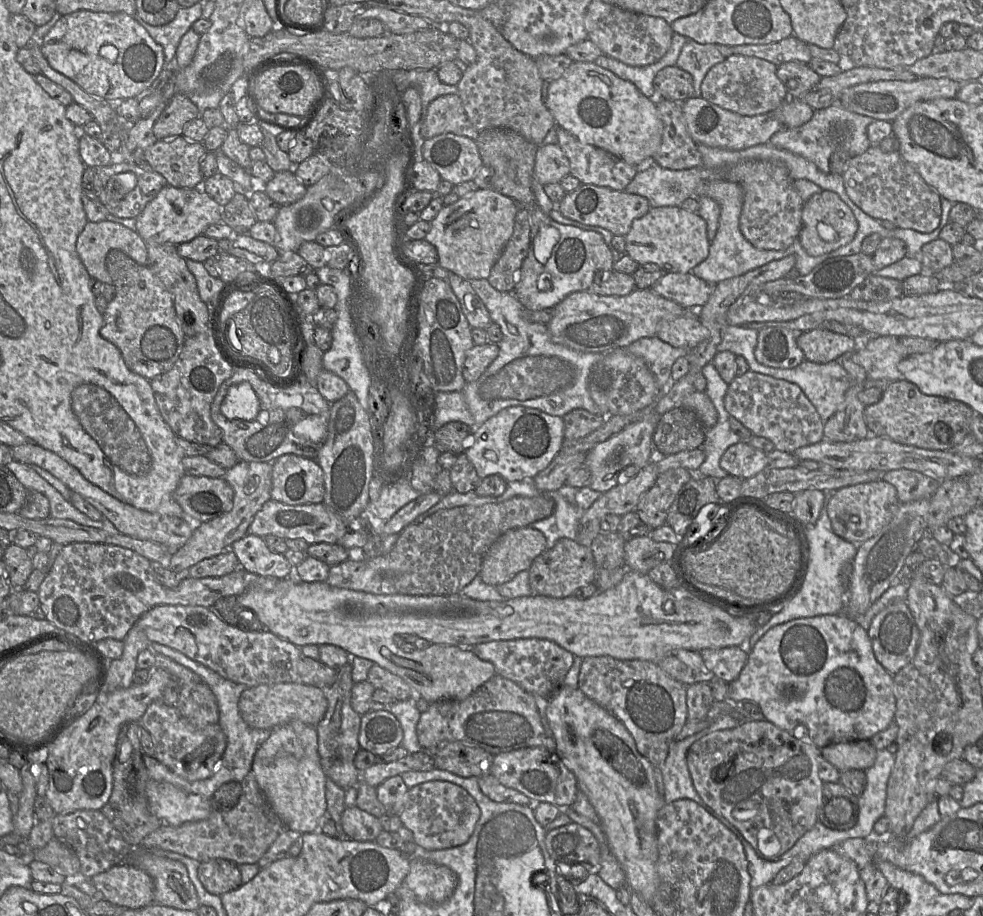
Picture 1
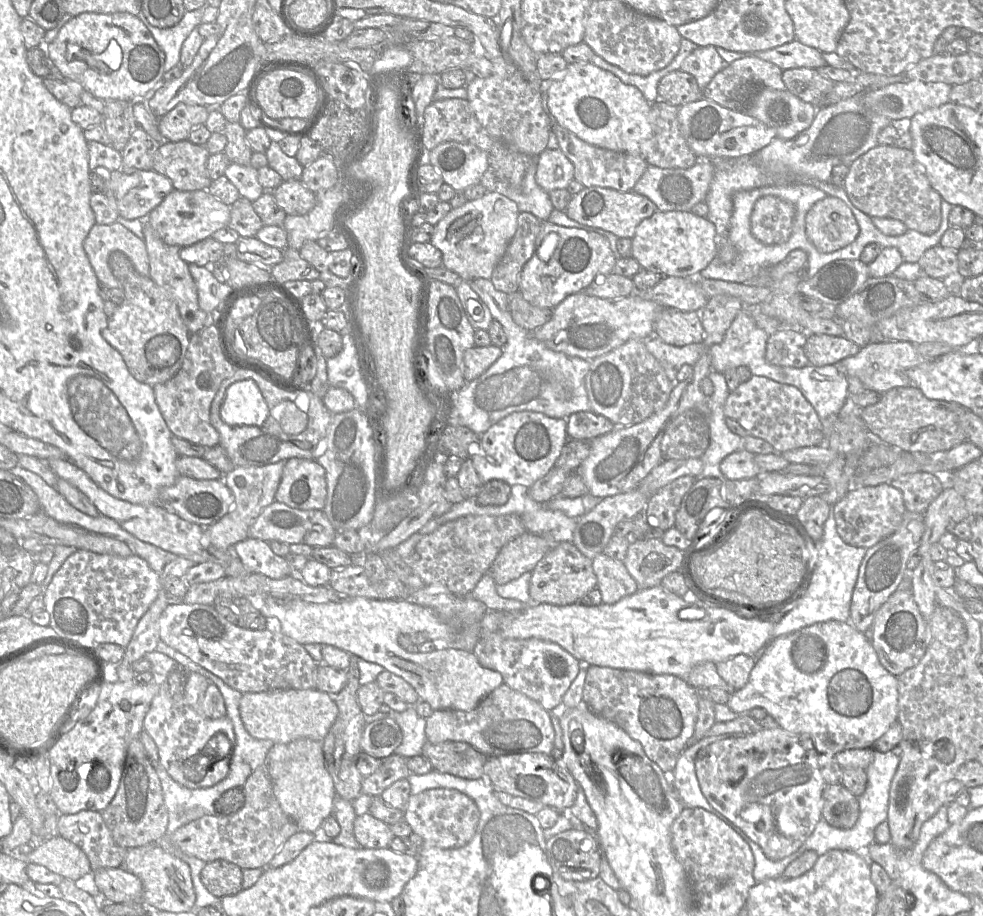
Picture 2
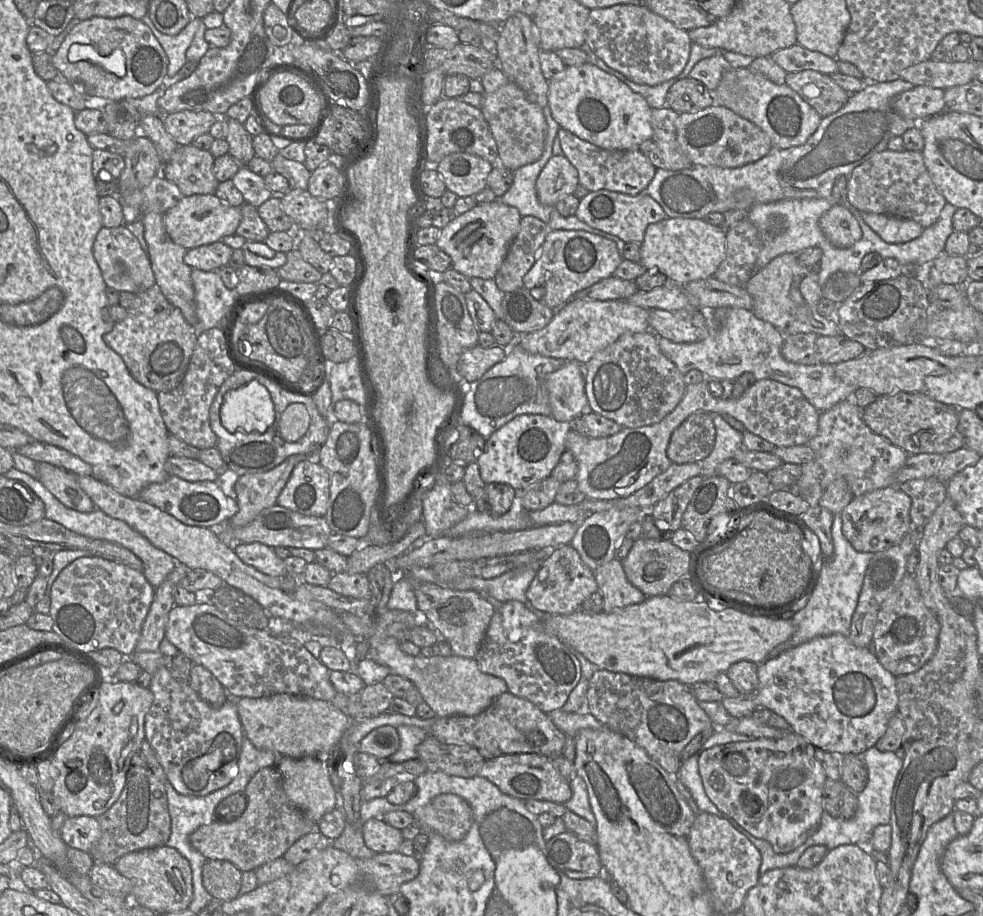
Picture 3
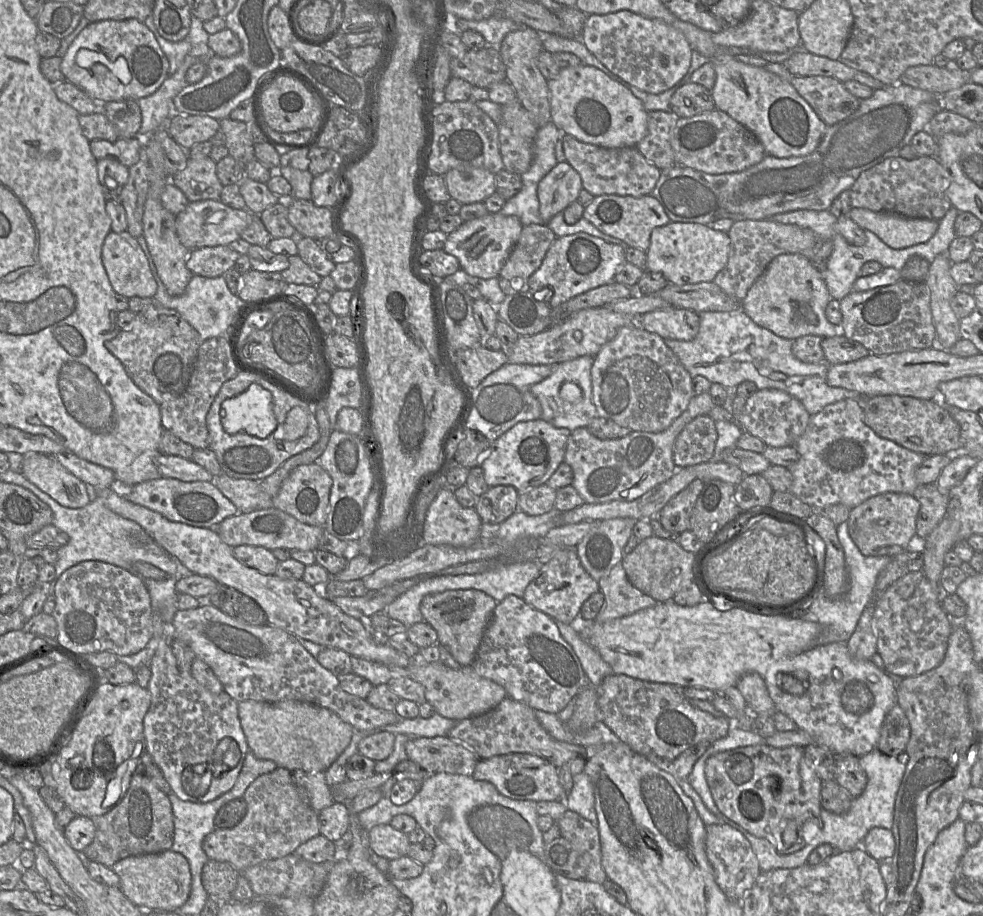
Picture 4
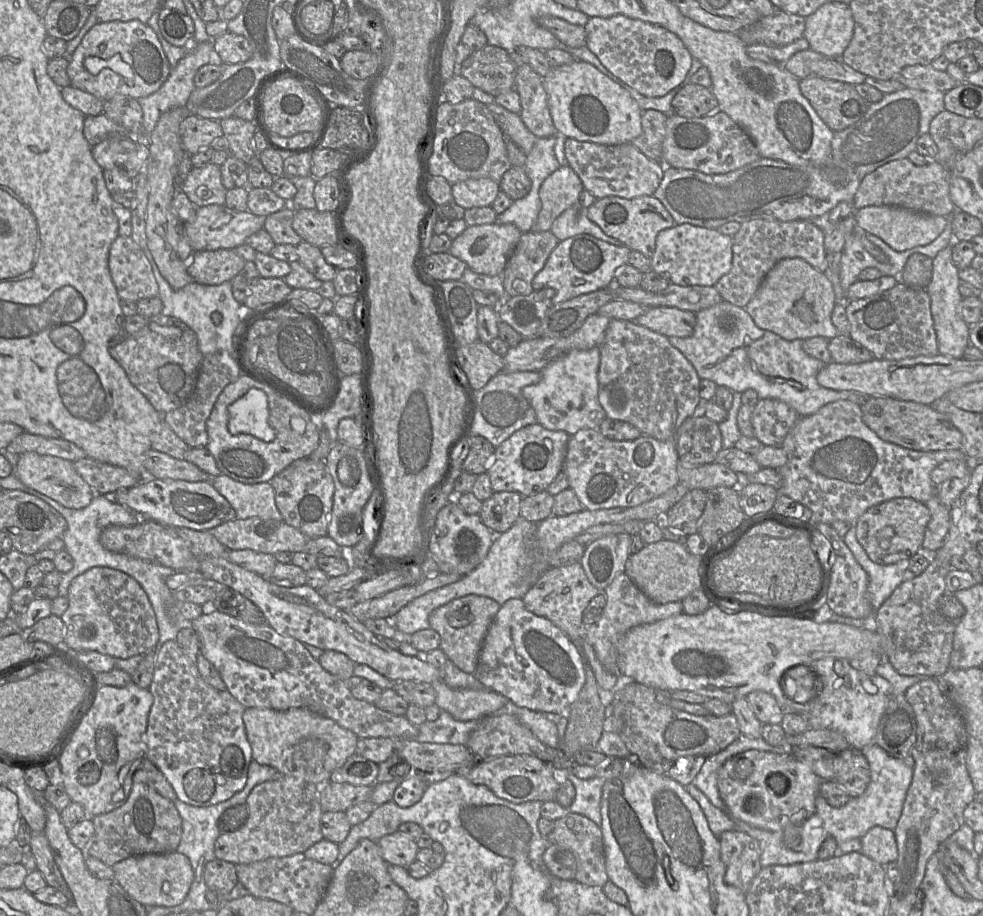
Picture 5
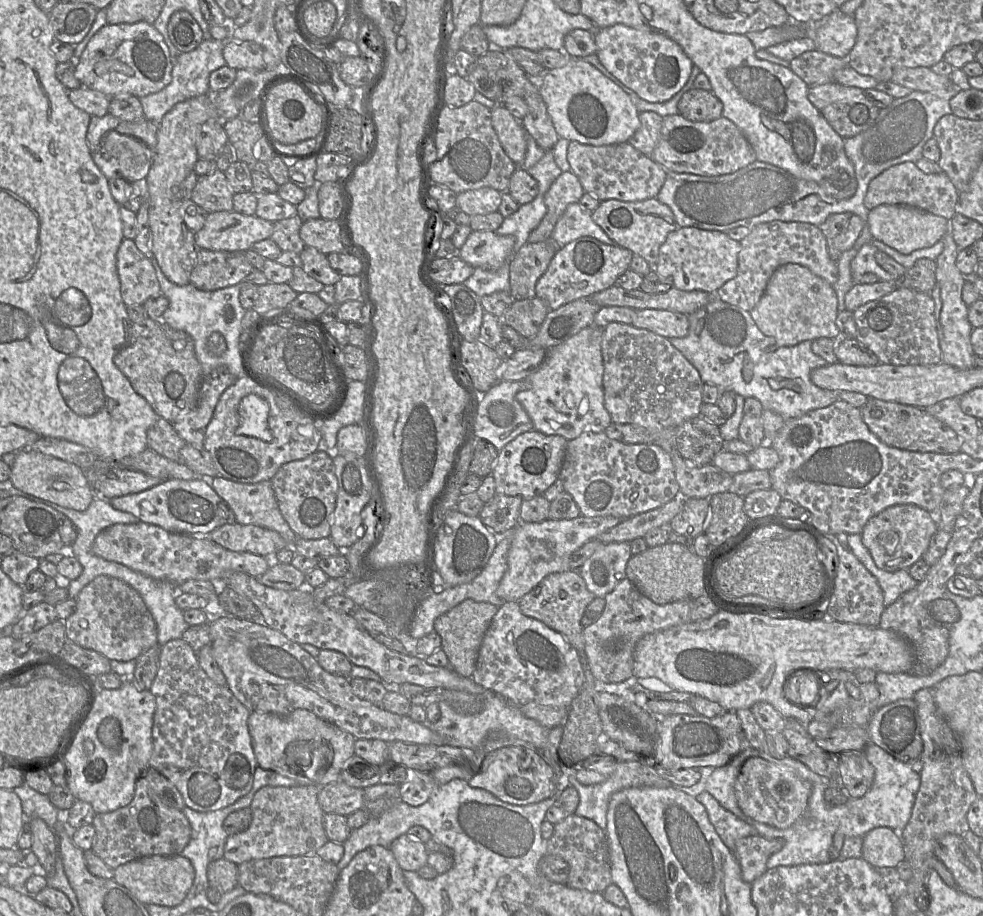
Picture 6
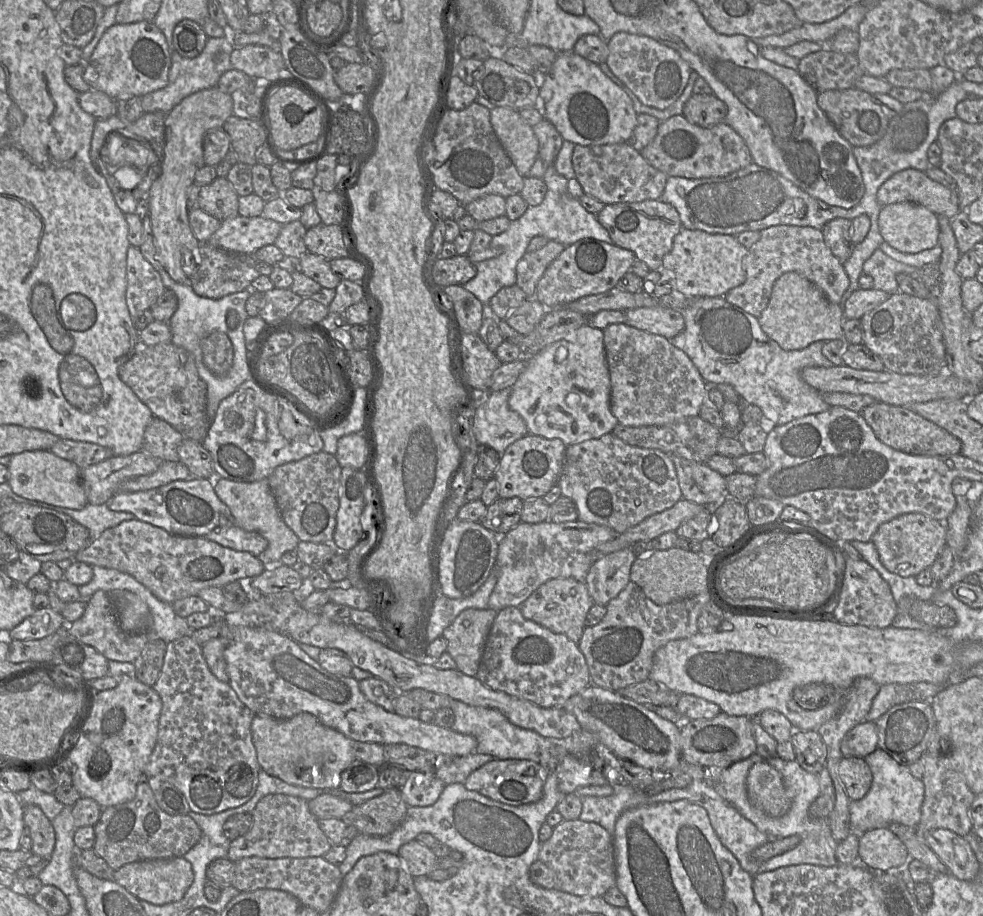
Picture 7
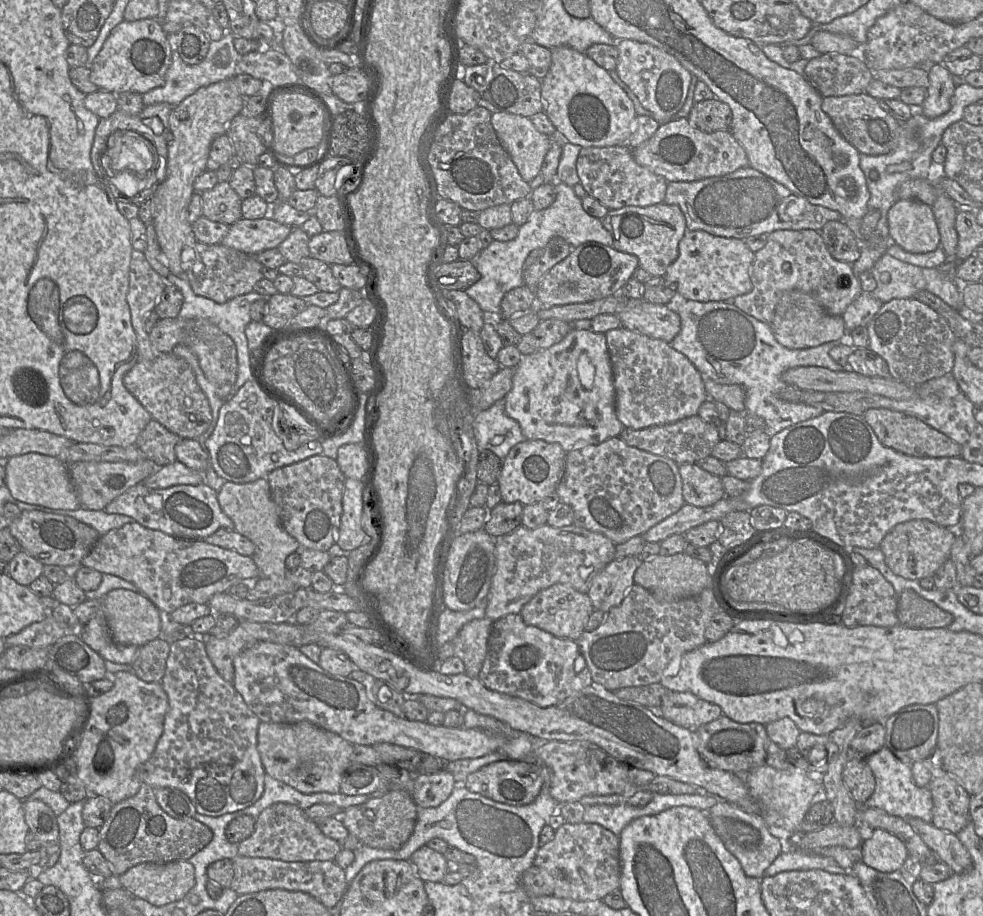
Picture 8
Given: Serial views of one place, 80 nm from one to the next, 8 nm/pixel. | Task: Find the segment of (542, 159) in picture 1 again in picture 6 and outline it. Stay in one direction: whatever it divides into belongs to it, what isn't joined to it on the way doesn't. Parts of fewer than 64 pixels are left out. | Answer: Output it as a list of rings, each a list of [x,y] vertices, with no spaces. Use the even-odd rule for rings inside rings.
[[[571,170],[562,172],[544,195],[546,214],[537,228],[530,233],[528,242],[537,243],[551,237],[567,206],[579,202],[584,193],[579,179]]]

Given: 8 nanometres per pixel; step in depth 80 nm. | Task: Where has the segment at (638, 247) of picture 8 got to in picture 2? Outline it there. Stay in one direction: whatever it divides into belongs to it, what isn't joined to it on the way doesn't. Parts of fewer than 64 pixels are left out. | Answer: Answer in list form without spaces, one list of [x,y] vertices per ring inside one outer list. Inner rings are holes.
[[[598,186],[584,187],[576,195],[573,195],[566,215],[578,223],[601,228],[609,231],[619,238],[632,238],[636,227],[646,218],[651,217],[657,210],[654,202],[648,197],[631,192],[619,192],[614,189]]]

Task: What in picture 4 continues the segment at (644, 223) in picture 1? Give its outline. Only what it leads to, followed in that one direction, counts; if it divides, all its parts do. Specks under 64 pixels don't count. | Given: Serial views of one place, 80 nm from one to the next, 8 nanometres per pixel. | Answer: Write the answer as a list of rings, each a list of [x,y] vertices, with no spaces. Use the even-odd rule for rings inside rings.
[[[670,222],[656,227],[646,251],[647,271],[662,274],[669,284],[711,282],[727,264],[730,238],[726,232],[699,223]]]

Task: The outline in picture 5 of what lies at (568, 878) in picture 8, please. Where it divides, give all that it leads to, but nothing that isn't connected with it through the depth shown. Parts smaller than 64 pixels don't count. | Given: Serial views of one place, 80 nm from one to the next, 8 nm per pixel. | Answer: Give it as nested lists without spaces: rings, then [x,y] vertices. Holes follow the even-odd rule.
[[[568,812],[554,821],[553,830],[547,837],[549,844],[557,844],[570,850],[576,860],[576,874],[574,880],[588,886],[603,887],[608,876],[605,866],[605,847],[600,827],[589,818]]]

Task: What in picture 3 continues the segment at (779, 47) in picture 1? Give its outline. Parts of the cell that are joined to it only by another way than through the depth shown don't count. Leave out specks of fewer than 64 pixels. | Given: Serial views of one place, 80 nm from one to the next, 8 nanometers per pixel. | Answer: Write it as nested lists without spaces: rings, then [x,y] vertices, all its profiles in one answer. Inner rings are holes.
[[[799,43],[777,50],[770,57],[787,73],[814,70],[832,75],[838,72],[836,59],[820,52],[809,50]]]

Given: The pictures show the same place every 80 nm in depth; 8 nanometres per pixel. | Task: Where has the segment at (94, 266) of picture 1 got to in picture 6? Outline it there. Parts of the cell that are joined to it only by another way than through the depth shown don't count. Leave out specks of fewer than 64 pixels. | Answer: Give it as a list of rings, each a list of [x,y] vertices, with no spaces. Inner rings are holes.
[[[124,238],[117,252],[117,273],[126,306],[141,305],[161,293],[155,269],[135,242]]]

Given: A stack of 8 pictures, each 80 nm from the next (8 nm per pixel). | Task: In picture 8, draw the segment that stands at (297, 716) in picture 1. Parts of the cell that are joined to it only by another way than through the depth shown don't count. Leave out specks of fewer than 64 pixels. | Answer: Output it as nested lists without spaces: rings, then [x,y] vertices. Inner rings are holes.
[[[261,721],[257,749],[265,772],[296,790],[310,794],[340,792],[340,779],[349,765],[353,745],[338,734],[309,721],[273,723]]]

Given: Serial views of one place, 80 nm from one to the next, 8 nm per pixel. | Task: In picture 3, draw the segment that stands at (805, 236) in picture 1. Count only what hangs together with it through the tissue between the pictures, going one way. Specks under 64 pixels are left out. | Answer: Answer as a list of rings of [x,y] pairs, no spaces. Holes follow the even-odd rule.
[[[832,205],[819,219],[819,227],[837,248],[849,248],[862,238],[858,221],[843,205]]]

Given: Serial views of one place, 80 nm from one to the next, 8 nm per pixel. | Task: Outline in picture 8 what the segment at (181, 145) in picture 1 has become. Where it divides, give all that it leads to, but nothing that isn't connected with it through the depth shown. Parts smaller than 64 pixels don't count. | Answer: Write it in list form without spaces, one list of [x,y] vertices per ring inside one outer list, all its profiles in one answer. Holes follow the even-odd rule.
[[[218,182],[212,189],[201,193],[203,216],[211,221],[232,225],[242,217],[242,200],[229,182]]]

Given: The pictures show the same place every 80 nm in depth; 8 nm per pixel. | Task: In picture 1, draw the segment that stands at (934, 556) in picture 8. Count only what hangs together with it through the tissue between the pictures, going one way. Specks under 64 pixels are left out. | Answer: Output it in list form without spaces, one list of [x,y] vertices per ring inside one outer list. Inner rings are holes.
[[[878,479],[836,490],[828,502],[827,513],[834,533],[850,543],[859,545],[876,535],[890,522],[898,505],[895,487],[883,479]]]

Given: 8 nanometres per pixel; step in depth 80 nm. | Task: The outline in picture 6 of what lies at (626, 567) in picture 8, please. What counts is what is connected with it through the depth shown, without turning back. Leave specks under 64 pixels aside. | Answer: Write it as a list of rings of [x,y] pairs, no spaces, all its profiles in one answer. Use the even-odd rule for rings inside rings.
[[[629,542],[603,543],[578,569],[590,592],[596,597],[605,597],[626,578],[627,562],[632,556]]]

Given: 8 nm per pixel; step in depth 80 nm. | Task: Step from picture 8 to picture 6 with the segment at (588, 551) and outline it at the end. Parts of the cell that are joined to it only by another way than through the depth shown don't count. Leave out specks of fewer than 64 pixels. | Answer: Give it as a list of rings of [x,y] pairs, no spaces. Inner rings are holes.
[[[580,515],[572,519],[546,519],[542,522],[519,522],[511,531],[511,545],[507,555],[507,570],[496,590],[505,602],[518,602],[547,575],[570,569],[570,556],[584,543],[596,537],[624,519],[614,516],[587,517]]]

